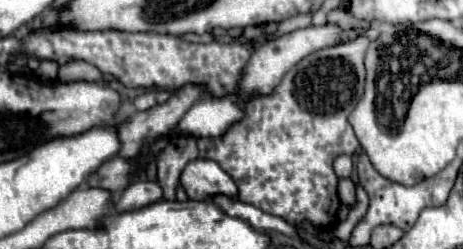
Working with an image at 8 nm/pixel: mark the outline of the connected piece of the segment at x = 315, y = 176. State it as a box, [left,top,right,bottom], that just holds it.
[199,36,371,228]

